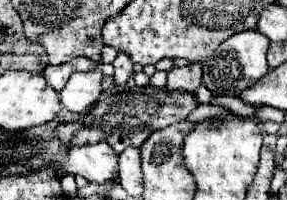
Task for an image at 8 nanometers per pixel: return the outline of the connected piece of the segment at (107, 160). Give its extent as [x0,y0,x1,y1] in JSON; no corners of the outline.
[59,142,119,184]

